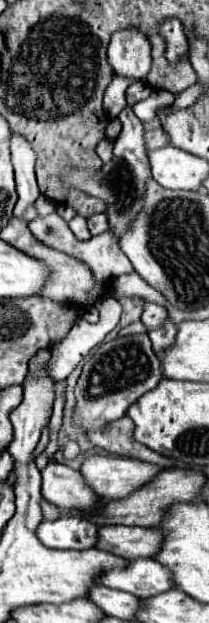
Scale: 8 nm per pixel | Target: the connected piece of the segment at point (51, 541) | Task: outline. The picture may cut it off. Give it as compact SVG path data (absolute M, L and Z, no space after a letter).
M61 516L57 520L43 520L37 526L37 538L47 548L85 550L97 542L97 526L77 516Z

